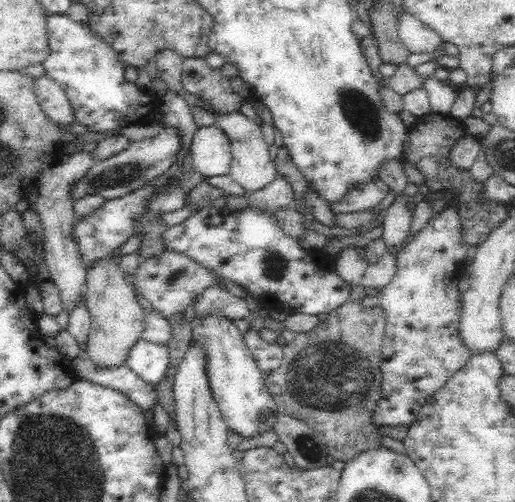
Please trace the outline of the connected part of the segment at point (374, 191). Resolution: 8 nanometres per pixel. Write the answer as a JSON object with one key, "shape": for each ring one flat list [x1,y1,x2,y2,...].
{"shape":[[380,179,373,182,366,182,359,188,351,187,351,192,347,193,347,197,338,200,329,208,334,213,352,213,358,210,371,209,380,205,382,200,389,192,389,187]]}

